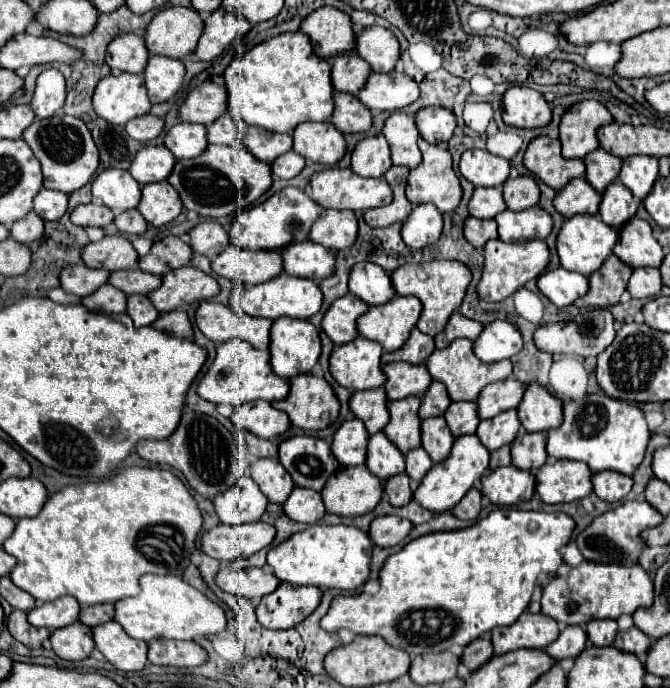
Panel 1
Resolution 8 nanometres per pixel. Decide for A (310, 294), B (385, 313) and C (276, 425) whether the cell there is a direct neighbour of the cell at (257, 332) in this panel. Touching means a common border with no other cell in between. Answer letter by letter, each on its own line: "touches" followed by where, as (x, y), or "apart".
A: touches (248, 314)
B: apart
C: apart

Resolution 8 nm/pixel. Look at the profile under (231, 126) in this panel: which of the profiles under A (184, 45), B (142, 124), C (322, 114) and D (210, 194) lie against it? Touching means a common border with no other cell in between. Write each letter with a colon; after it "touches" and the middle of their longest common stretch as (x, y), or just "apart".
A: apart
B: apart
C: touches (236, 118)
D: touches (225, 144)

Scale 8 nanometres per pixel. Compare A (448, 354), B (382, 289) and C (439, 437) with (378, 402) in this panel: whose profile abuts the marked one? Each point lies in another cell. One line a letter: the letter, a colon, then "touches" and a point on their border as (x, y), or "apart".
A: apart
B: apart
C: apart

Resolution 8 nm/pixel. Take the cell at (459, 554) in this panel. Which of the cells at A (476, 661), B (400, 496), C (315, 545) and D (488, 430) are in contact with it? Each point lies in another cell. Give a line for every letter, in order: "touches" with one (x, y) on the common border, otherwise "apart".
A: touches (474, 639)
B: apart
C: touches (351, 591)
D: apart

